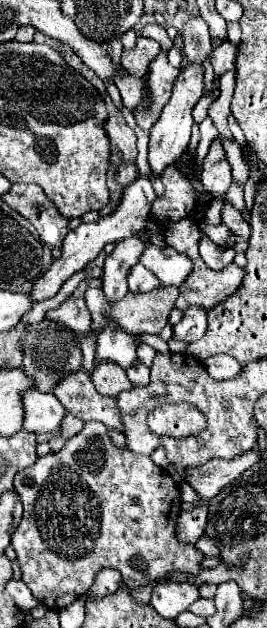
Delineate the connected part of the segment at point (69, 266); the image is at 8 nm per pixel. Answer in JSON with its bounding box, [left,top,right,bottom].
[30,178,156,302]

